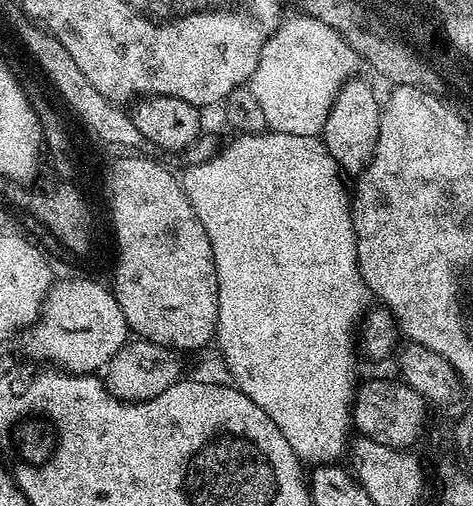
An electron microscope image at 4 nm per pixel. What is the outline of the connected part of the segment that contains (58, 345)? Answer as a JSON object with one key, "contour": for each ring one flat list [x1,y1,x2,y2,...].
{"contour":[[94,279,55,282,46,294,46,302,42,304,38,322,33,324,33,331,34,343,50,358,47,360,76,375,105,368,115,353,126,346,131,334,113,290]]}

